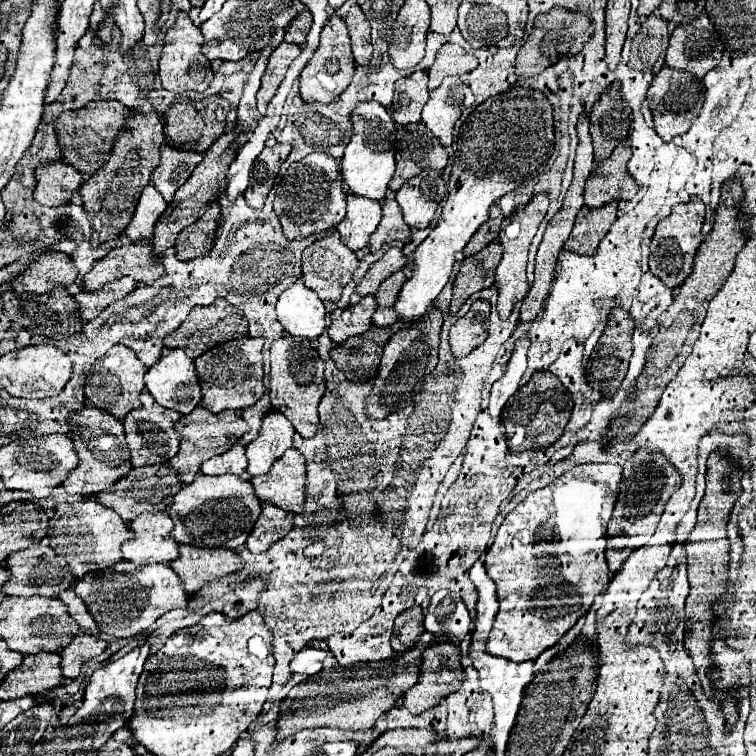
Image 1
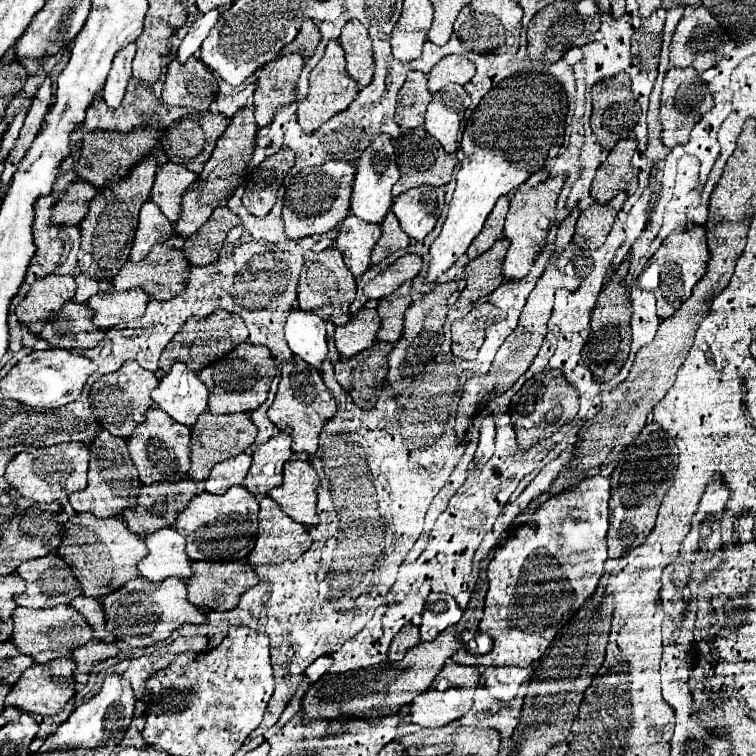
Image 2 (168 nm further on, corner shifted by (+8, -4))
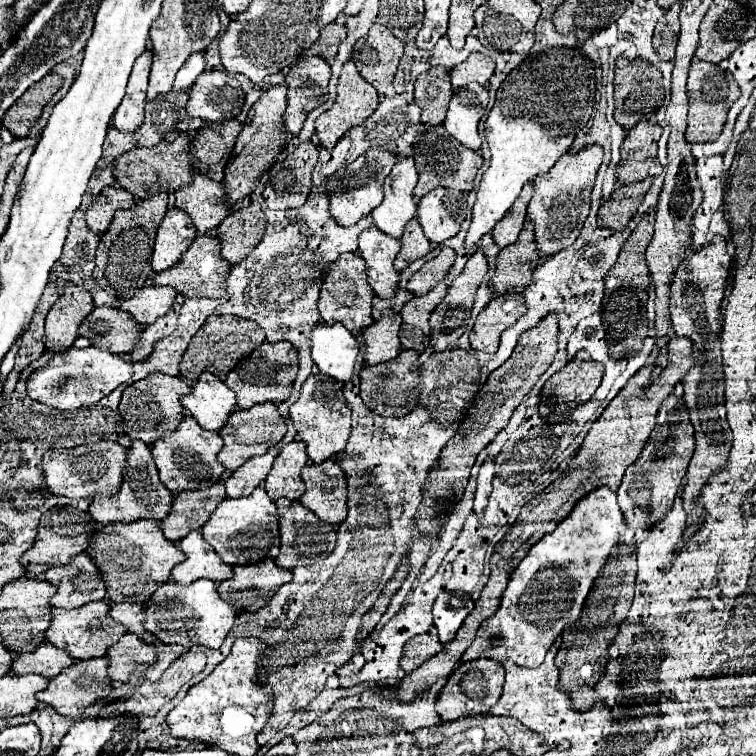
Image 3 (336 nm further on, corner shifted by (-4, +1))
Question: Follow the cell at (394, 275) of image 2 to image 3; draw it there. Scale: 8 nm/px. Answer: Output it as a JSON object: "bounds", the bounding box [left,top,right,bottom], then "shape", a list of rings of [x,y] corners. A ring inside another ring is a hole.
{"bounds":[406,247,454,295],"shape":[[[444,247],[434,259],[428,259],[408,281],[406,291],[410,291],[412,295],[422,295],[428,293],[438,281],[444,279],[444,275],[448,273],[450,265],[454,263],[454,251]]]}

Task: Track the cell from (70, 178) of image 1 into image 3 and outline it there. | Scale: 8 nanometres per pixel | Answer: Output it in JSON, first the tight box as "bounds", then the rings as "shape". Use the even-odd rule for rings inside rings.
{"bounds":[86,185,134,233],"shape":[[[108,185],[108,189],[102,189],[100,197],[92,203],[92,207],[86,209],[86,225],[94,233],[104,233],[118,209],[130,209],[134,205],[134,197],[118,187],[118,185]]]}

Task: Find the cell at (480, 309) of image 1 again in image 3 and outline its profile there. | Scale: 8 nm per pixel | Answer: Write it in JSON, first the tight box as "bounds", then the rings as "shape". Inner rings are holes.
{"bounds":[470,291,526,353],"shape":[[[516,291],[516,299],[498,295],[494,297],[476,317],[476,323],[470,331],[470,345],[472,349],[480,349],[486,353],[496,353],[500,335],[506,327],[514,325],[522,313],[526,313],[526,305],[520,297],[522,293]]]}

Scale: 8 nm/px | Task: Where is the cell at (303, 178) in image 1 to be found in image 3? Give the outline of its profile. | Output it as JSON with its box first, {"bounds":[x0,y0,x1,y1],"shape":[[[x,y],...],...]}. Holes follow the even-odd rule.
{"bounds":[322,147,396,227],"shape":[[[374,147],[374,149],[368,149],[364,155],[360,155],[356,161],[352,161],[350,165],[340,167],[334,175],[326,177],[322,181],[322,189],[324,189],[324,195],[328,197],[332,219],[336,219],[338,225],[348,227],[348,225],[358,223],[374,207],[378,207],[382,203],[384,177],[390,173],[394,163],[396,163],[396,155],[394,153]]]}

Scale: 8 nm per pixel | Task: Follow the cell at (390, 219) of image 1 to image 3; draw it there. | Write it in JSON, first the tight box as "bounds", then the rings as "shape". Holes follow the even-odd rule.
{"bounds":[394,217,430,271],"shape":[[[416,217],[412,221],[408,221],[400,241],[402,241],[402,247],[400,247],[400,253],[396,255],[396,261],[394,261],[396,271],[402,271],[410,261],[424,257],[430,251],[430,241],[426,239]]]}

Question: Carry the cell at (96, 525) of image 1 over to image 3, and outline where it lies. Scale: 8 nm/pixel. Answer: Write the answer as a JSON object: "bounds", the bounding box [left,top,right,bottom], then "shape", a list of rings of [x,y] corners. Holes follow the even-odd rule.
{"bounds":[84,519,184,603],"shape":[[[152,519],[112,525],[100,525],[92,533],[92,545],[84,551],[92,557],[106,581],[106,595],[114,603],[144,603],[156,591],[156,587],[170,579],[170,571],[176,563],[184,561],[184,553],[164,537],[160,525]]]}

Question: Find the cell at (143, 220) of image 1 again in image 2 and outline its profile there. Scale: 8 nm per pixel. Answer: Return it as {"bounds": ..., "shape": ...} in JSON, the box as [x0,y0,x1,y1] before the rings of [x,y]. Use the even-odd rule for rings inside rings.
{"bounds":[130,202,176,262],"shape":[[[146,202],[140,210],[140,224],[138,224],[138,230],[136,230],[130,260],[132,262],[144,260],[154,244],[166,242],[174,234],[176,232],[172,228],[172,222],[168,222],[168,218],[164,218],[160,208],[154,202]]]}

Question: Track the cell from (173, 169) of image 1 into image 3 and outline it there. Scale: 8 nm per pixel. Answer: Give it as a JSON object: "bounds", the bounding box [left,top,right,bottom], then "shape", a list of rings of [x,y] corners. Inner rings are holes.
{"bounds":[174,173,230,235],"shape":[[[194,173],[192,183],[176,189],[174,193],[176,207],[190,215],[200,235],[212,227],[218,227],[220,221],[230,213],[230,209],[222,205],[224,195],[226,189],[204,173]]]}

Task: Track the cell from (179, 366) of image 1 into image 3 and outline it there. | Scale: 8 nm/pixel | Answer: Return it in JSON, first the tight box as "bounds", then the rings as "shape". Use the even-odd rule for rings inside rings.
{"bounds":[180,373,236,431],"shape":[[[200,373],[190,393],[180,397],[182,407],[210,431],[220,431],[226,417],[236,409],[236,395],[216,375]]]}

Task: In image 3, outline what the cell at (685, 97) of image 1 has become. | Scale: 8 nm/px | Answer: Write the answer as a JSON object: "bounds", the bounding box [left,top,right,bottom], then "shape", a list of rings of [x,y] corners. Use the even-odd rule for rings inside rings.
{"bounds":[686,59,740,143],"shape":[[[692,59],[690,71],[688,71],[688,99],[690,99],[690,109],[688,109],[688,129],[686,129],[686,141],[688,143],[704,143],[704,141],[714,141],[722,125],[726,123],[728,109],[732,103],[740,97],[740,89],[734,81],[734,77],[728,71],[722,71],[718,65]]]}

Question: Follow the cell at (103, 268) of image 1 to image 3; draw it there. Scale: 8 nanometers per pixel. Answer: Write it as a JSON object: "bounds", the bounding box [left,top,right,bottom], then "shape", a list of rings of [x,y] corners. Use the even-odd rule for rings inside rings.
{"bounds":[152,235,230,299],"shape":[[[198,235],[196,241],[192,241],[192,245],[188,247],[188,251],[184,251],[184,257],[180,257],[180,261],[176,265],[172,265],[172,269],[166,269],[164,273],[154,273],[152,281],[154,281],[154,285],[168,285],[184,297],[218,299],[220,295],[224,295],[224,287],[226,287],[224,279],[226,279],[228,269],[230,269],[230,265],[220,259],[218,237],[216,235]]]}

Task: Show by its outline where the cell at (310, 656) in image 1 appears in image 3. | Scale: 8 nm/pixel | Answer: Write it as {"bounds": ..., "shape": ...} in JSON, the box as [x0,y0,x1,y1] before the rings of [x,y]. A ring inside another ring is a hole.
{"bounds":[336,653,364,677],"shape":[[[354,653],[344,665],[340,665],[338,669],[336,669],[336,675],[338,677],[344,677],[344,675],[354,675],[354,673],[358,673],[360,671],[360,667],[364,665],[364,657],[360,655],[360,653]]]}

